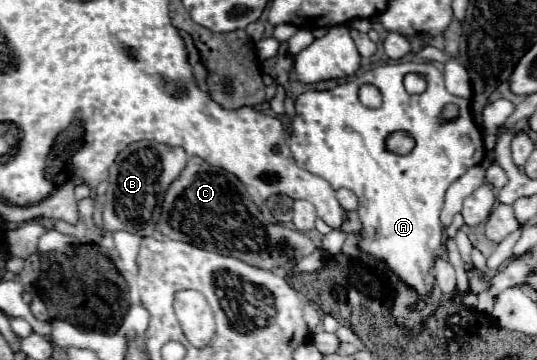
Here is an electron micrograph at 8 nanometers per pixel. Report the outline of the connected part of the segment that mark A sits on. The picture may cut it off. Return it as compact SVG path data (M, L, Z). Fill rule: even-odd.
M417 63L381 65L381 67L375 67L375 69L369 69L369 71L365 71L365 73L357 75L357 77L349 79L347 83L341 83L341 85L337 85L337 87L329 89L329 91L307 91L307 93L299 95L299 97L297 97L297 101L295 101L295 117L293 117L293 121L291 121L289 149L291 149L291 153L293 153L295 161L297 161L297 165L299 165L301 169L305 169L305 171L313 173L313 175L323 177L325 181L329 181L329 183L331 183L331 187L347 187L347 189L351 189L351 191L359 197L359 217L361 217L361 221L363 221L363 241L361 241L363 251L367 251L367 253L371 253L373 257L379 257L381 261L385 261L385 263L391 267L391 271L393 271L393 273L397 273L397 275L401 277L401 281L403 281L405 285L411 285L411 287L413 287L413 289L417 289L417 293L419 293L419 295L423 295L423 297L425 297L425 295L429 293L429 289L431 289L431 281L433 281L433 261L435 261L435 257L437 257L439 253L443 253L443 251L445 251L445 249L443 249L445 233L443 233L443 227L441 227L441 221L439 221L439 213L441 213L441 209L443 209L445 189L447 189L453 181L457 181L457 179L459 179L459 177L461 177L461 175L463 175L469 167L479 165L479 163L485 159L483 135L481 135L479 127L475 125L475 121L473 121L473 117L471 117L471 109L469 109L469 107L471 107L471 101L469 101L469 99L455 97L455 95L451 95L451 93L445 89L445 85L443 85L443 73L441 73L435 65L431 65L431 63L423 63L423 65L417 65ZM407 73L419 73L419 75L423 75L423 77L427 79L427 89L425 89L421 95L409 95L409 93L405 91L405 87L403 87L403 77L405 77ZM367 83L369 83L369 85L375 85L375 87L381 91L383 103L381 103L381 107L377 107L377 109L365 107L365 105L359 101L359 87L361 87L361 85L367 85ZM445 103L455 103L455 105L459 105L461 115L459 115L459 119L457 119L457 121L451 121L451 123L439 125L439 123L437 123L437 117L441 115L441 111L443 111ZM397 129L405 129L405 131L411 135L411 139L415 141L415 147L411 149L411 153L409 153L409 155L403 155L403 157L401 157L401 155L395 155L395 153L387 151L387 147L385 147L385 139L387 139L393 131L397 131Z

